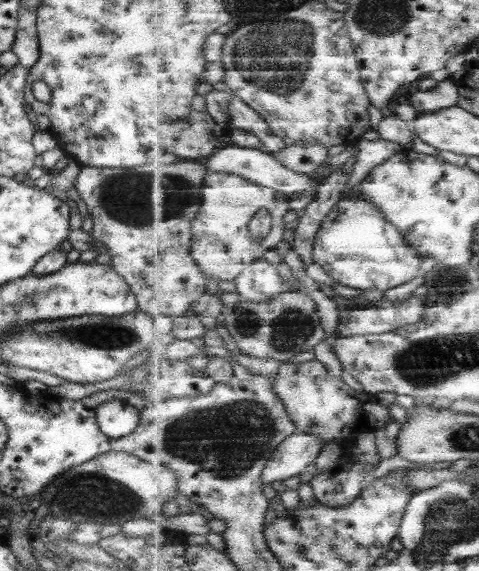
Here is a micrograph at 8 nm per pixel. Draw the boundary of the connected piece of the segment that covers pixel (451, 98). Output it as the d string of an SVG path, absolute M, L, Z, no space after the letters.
M448 77L440 81L435 89L427 91L419 90L411 95L410 104L415 109L418 109L420 114L426 114L458 106L459 95L457 81L452 77Z

